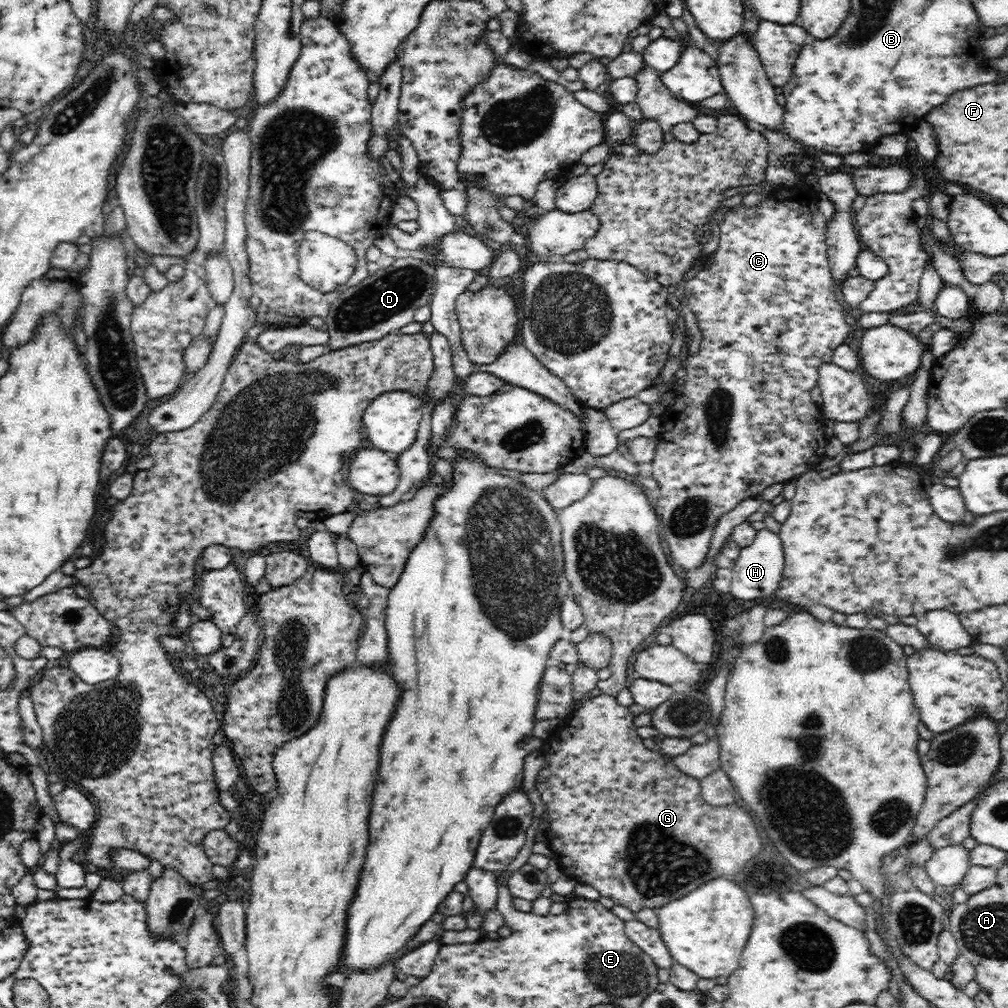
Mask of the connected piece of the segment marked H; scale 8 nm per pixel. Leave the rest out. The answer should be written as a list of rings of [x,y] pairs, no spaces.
[[[767,527],[761,528],[756,533],[754,542],[750,546],[741,548],[734,560],[734,567],[731,568],[733,580],[728,595],[740,600],[770,597],[779,588],[784,565],[784,551],[779,534],[770,531]]]

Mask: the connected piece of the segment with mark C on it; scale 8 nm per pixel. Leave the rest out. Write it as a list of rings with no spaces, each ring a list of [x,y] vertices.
[[[778,187],[769,193],[762,192],[762,201],[753,207],[741,204],[730,208],[725,219],[719,224],[720,245],[710,255],[712,262],[683,284],[683,291],[688,299],[688,306],[697,320],[698,328],[702,332],[702,340],[697,354],[686,356],[686,376],[680,386],[674,390],[673,404],[668,406],[662,414],[661,433],[656,436],[657,445],[655,457],[651,460],[652,476],[658,482],[657,497],[653,500],[656,514],[664,524],[664,538],[668,542],[670,556],[676,564],[688,572],[700,567],[712,540],[714,526],[720,516],[736,508],[747,498],[760,495],[762,490],[776,482],[786,483],[813,468],[822,460],[829,437],[824,434],[823,413],[820,405],[812,401],[810,390],[817,386],[819,380],[818,367],[822,363],[830,363],[833,350],[840,343],[847,341],[852,331],[856,329],[846,315],[838,291],[834,290],[836,283],[829,267],[826,243],[826,223],[828,222],[816,205],[816,195],[812,196],[814,203],[801,204],[803,187]]]

